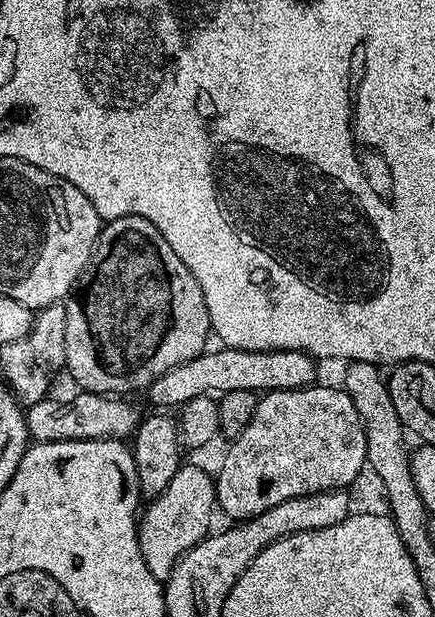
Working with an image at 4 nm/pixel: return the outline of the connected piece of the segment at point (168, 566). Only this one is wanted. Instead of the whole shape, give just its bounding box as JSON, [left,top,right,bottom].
[137,465,217,580]

